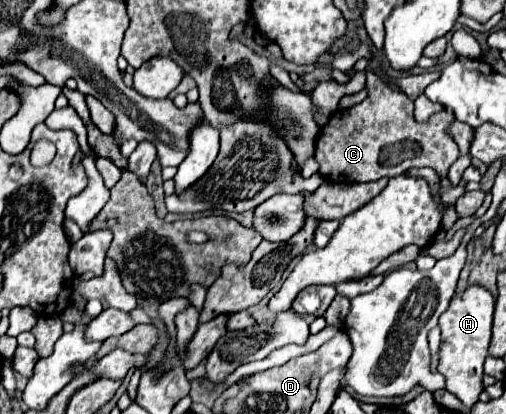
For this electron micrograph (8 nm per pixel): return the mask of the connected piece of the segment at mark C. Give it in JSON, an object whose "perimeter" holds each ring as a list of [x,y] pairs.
{"perimeter":[[[368,72],[368,98],[346,110],[336,110],[316,140],[316,160],[326,180],[354,184],[394,178],[408,168],[430,166],[446,174],[460,156],[456,142],[448,136],[448,124],[454,120],[450,110],[436,112],[426,122],[414,120],[414,102],[400,90],[390,88],[380,76]]]}

